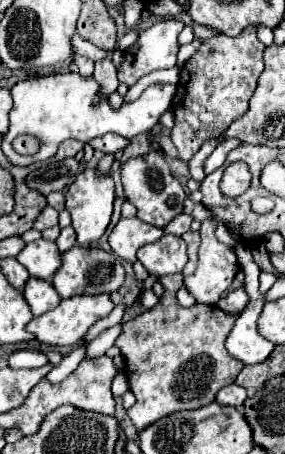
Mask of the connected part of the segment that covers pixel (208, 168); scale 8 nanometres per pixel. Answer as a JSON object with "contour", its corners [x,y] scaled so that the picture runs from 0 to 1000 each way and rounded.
{"contour":[[[796,304],[789,313],[775,313],[775,322],[761,322],[761,326],[747,330],[747,339],[719,352],[719,383],[761,374],[761,370],[789,357],[796,339],[804,339],[818,326],[839,326],[839,322],[846,322],[846,317],[839,317],[825,304]]]}

